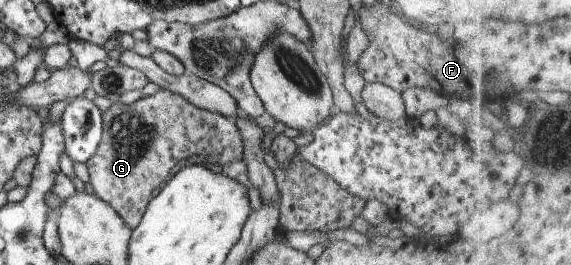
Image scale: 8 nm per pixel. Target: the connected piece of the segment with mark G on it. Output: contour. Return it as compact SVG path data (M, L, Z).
M158 90L145 93L137 101L124 105L111 103L101 113L102 132L96 151L84 163L93 195L110 205L129 228L140 222L154 189L172 176L170 169L188 157L210 157L214 163L237 163L242 160L242 139L234 123L224 115L198 109L176 93Z

